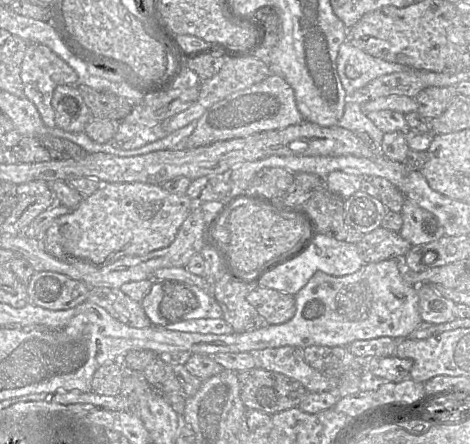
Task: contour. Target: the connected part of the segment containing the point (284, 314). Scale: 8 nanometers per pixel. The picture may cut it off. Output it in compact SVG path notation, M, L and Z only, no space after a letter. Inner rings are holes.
M252 287L246 296L258 314L263 318L264 324L279 325L291 320L296 313L295 295L290 295L270 288Z

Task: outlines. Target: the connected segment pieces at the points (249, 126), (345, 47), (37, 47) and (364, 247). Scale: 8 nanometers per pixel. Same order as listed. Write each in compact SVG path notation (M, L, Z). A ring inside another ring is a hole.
M270 74L262 82L237 91L208 108L196 122L194 132L186 139L183 148L193 149L218 141L245 138L255 134L283 130L302 123L294 91L279 75Z
M348 41L341 44L337 56L337 72L348 99L371 81L385 75L409 70L401 64L375 58Z
M28 43L21 63L20 77L24 95L35 105L47 128L55 128L55 111L52 107L52 96L59 85L77 85L76 72L49 47L40 43Z
M382 227L365 234L357 245L365 264L389 259L403 260L413 247L400 233Z

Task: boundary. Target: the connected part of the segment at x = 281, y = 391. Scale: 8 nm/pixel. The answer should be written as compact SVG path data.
M252 368L236 374L245 408L269 415L298 407L309 392L299 381L265 369Z

